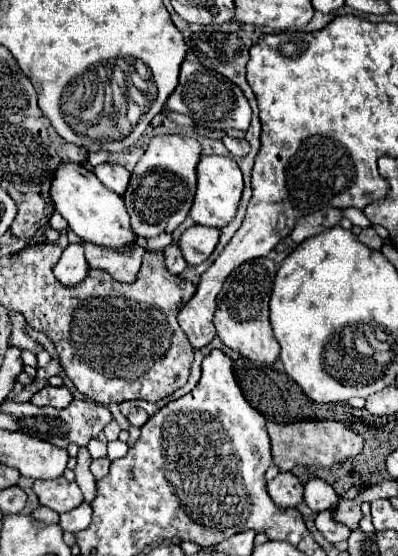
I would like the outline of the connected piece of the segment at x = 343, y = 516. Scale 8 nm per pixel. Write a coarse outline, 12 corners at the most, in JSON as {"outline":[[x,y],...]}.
{"outline":[[358,495],[353,500],[341,500],[333,519],[359,528],[362,518]]}

